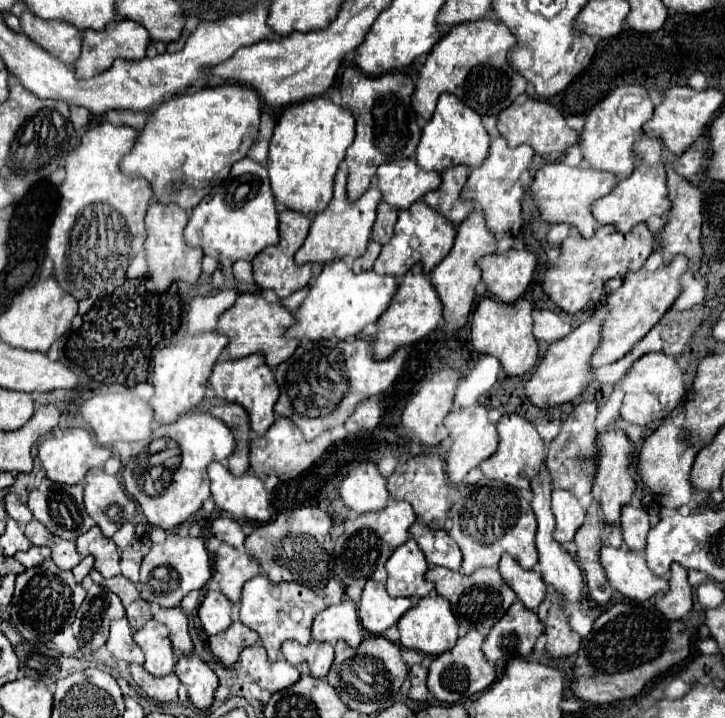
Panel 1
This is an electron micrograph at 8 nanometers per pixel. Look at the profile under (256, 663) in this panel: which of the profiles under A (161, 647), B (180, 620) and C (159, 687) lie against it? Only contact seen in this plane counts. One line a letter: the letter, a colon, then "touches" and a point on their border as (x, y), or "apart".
A: apart
B: apart
C: apart

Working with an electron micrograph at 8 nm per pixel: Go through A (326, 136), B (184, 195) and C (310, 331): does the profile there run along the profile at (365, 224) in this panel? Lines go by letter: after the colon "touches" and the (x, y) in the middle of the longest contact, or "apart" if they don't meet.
A: touches (332, 193)
B: apart
C: touches (334, 259)

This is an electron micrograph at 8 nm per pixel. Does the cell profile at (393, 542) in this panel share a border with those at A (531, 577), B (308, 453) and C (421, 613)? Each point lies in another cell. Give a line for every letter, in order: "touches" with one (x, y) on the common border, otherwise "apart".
A: apart
B: apart
C: apart

